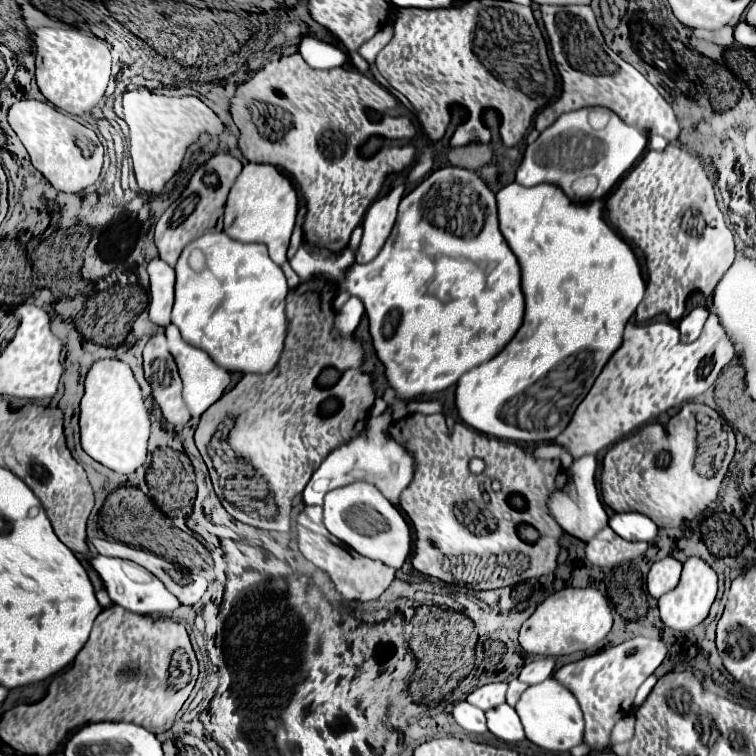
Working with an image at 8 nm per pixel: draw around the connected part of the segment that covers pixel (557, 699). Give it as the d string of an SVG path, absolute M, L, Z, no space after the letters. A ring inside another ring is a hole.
M554 677L542 681L540 685L530 685L522 693L520 701L516 703L516 713L520 715L526 737L534 745L538 745L546 751L568 751L582 743L584 719L582 719L580 705L578 705L576 697Z

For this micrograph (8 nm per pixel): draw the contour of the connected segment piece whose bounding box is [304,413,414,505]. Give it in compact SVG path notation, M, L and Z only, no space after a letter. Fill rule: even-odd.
M390 413L370 417L364 431L358 437L354 437L348 443L330 451L328 457L314 471L312 479L306 485L304 503L306 505L322 505L322 499L328 491L356 483L356 481L366 481L366 483L372 483L374 487L378 487L380 493L392 505L398 505L400 493L410 485L410 481L414 477L414 455L408 453L408 449L404 449L394 437L390 437L390 433L388 433L390 423L392 423Z

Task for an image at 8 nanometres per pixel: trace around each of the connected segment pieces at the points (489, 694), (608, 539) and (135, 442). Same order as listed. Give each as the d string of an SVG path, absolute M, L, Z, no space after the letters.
M488 683L488 685L484 685L484 687L480 687L480 689L476 689L476 691L472 691L466 699L472 703L472 705L476 705L476 707L480 707L482 711L488 711L490 707L498 707L498 705L502 705L506 699L504 699L504 695L506 695L506 683Z
M604 527L594 539L586 545L586 557L592 565L598 567L618 567L620 563L634 561L646 553L648 543L632 543L616 535L610 527Z
M120 359L96 361L84 381L84 397L80 401L80 441L82 449L98 463L116 473L132 473L146 461L146 443L150 433L150 417L144 407L140 385L132 369Z

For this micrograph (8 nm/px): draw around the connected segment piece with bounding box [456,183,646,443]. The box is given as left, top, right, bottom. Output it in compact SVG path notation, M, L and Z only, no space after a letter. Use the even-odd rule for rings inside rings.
M510 183L498 191L496 199L500 231L522 267L526 313L524 323L514 339L494 359L474 367L466 375L462 375L462 379L458 379L456 409L466 425L498 439L522 443L554 441L570 423L574 409L586 397L606 361L622 345L624 325L642 301L646 285L634 251L614 233L614 229L602 217L604 199L574 203L564 195L558 185L550 183L534 187ZM546 375L552 375L552 385L548 385L552 387L552 399L546 399L546 403L550 401L550 417L544 415L544 411L538 411L536 405L534 415L528 415L530 411L524 409L524 403L526 399L530 399L530 389L534 387L534 383L546 379Z

